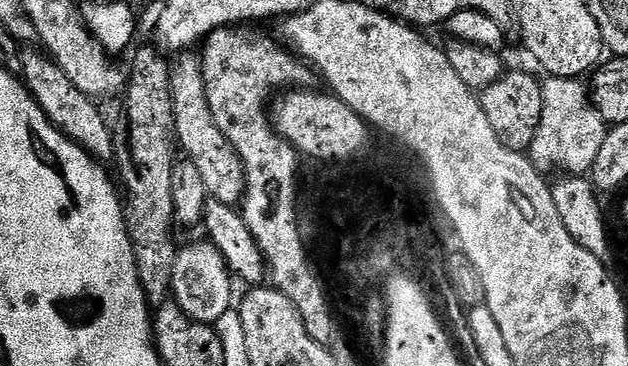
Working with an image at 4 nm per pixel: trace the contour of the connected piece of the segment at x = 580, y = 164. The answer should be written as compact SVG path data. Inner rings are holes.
M549 77L541 85L540 124L537 125L528 157L536 169L546 174L563 170L561 173L566 176L589 175L609 134L608 124L593 108L589 89L583 84L579 79Z

